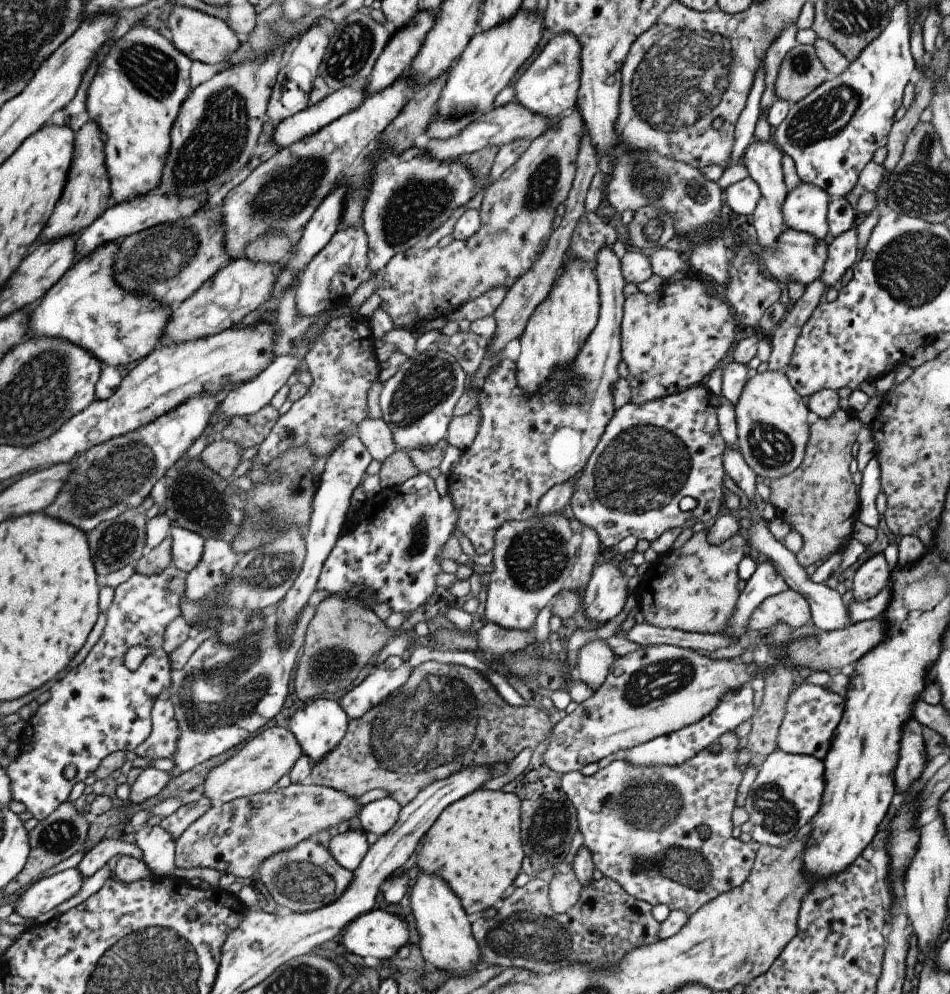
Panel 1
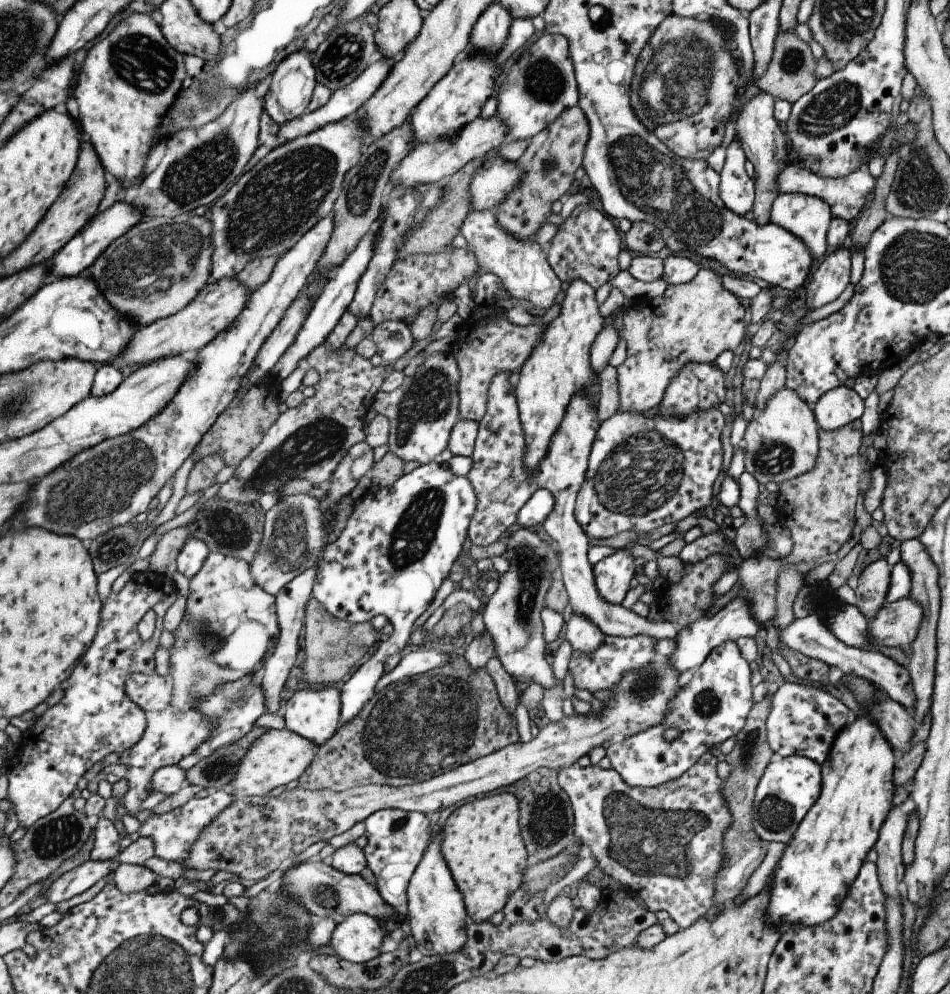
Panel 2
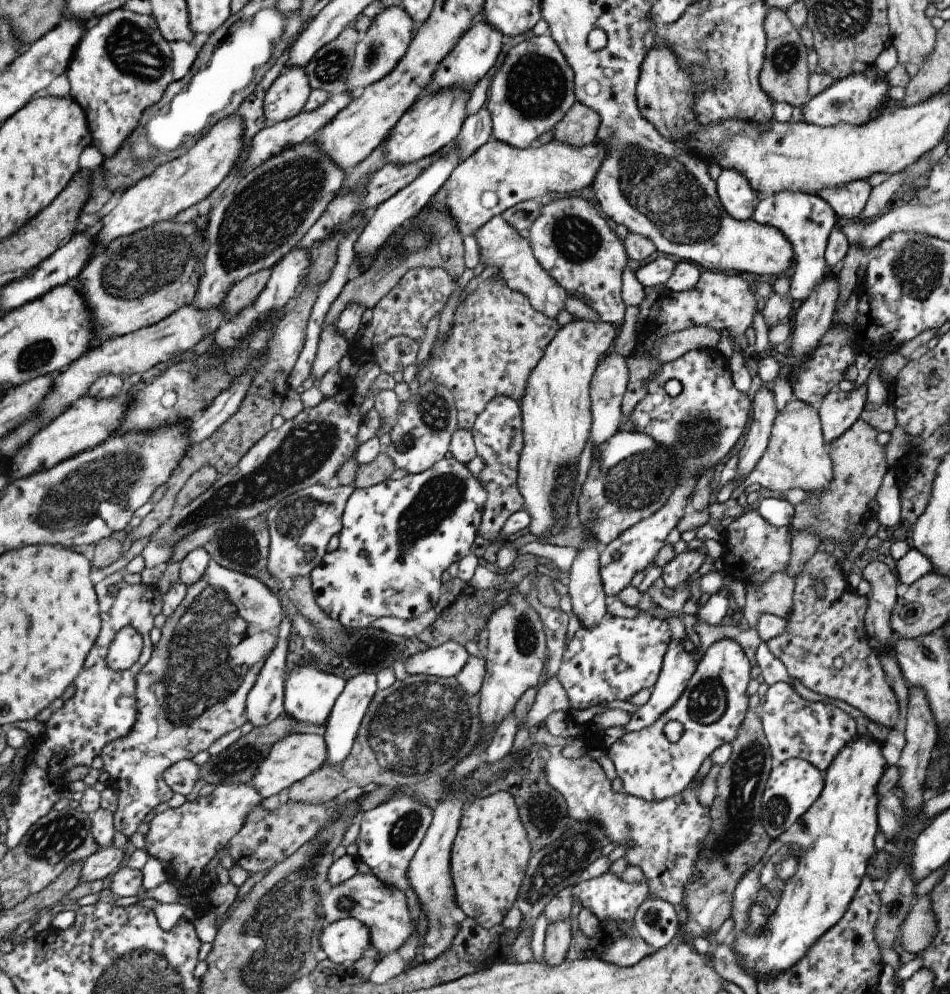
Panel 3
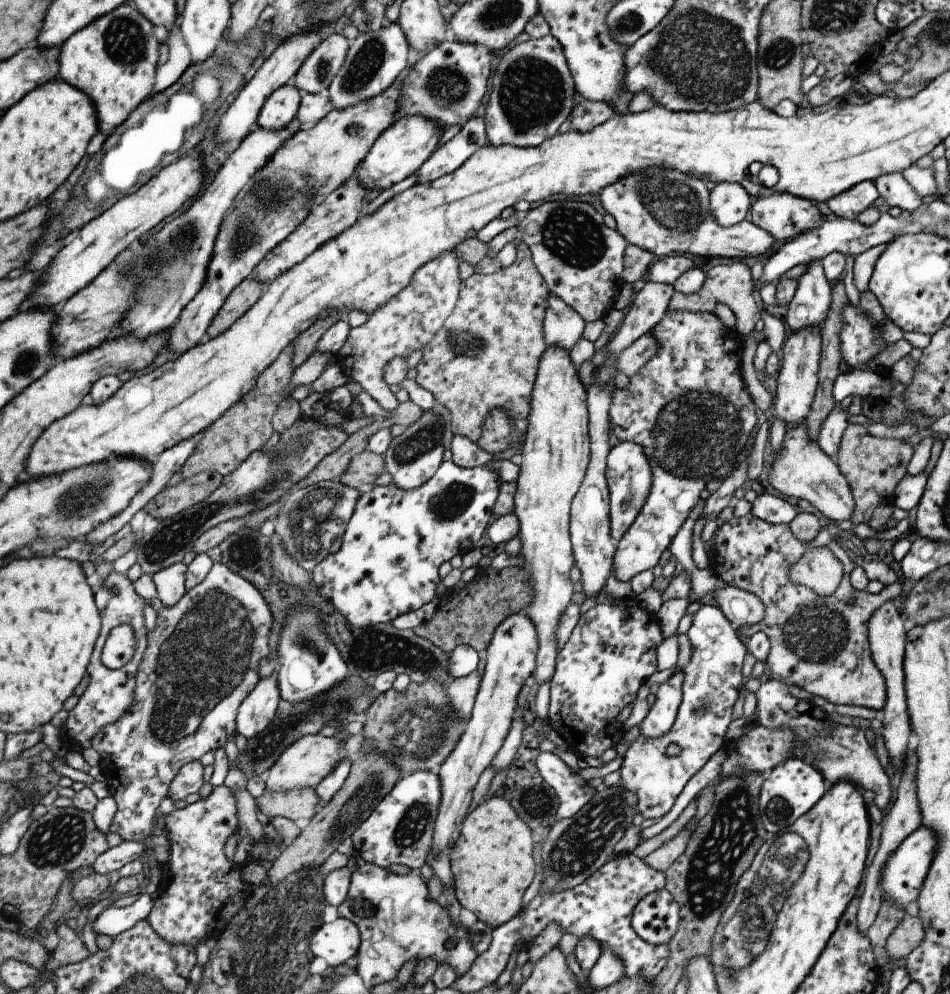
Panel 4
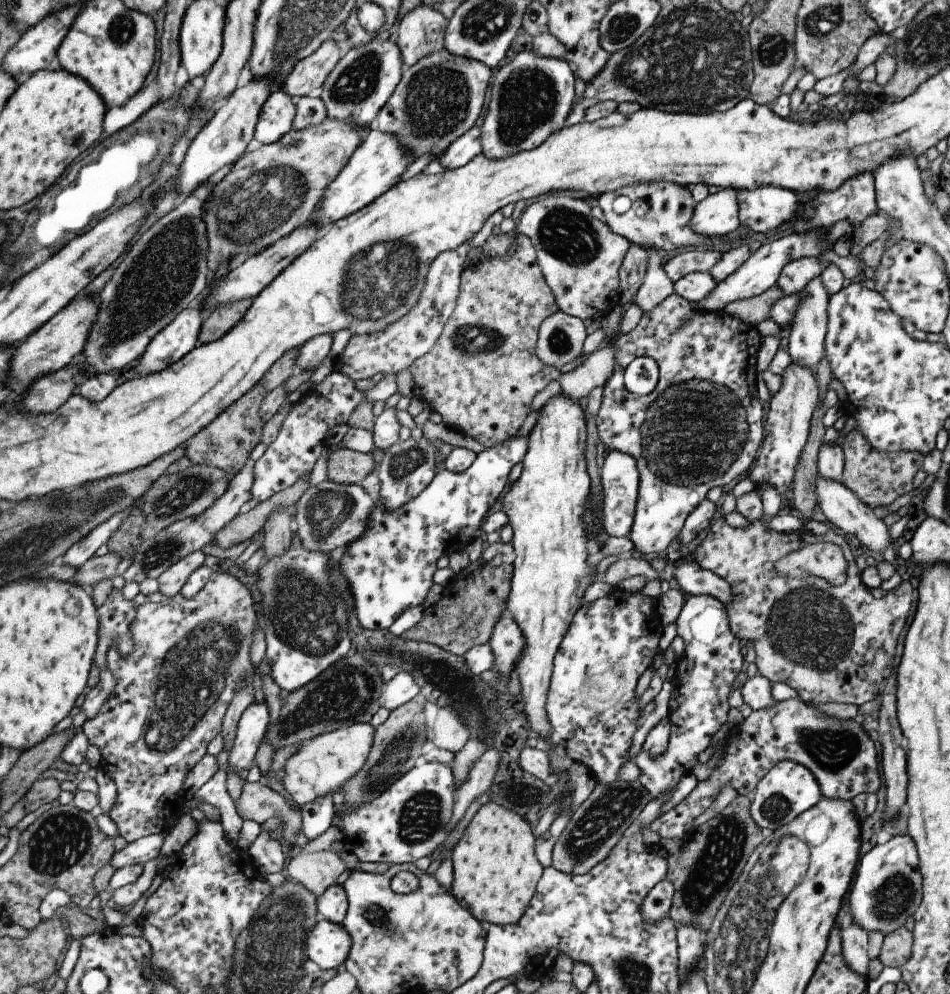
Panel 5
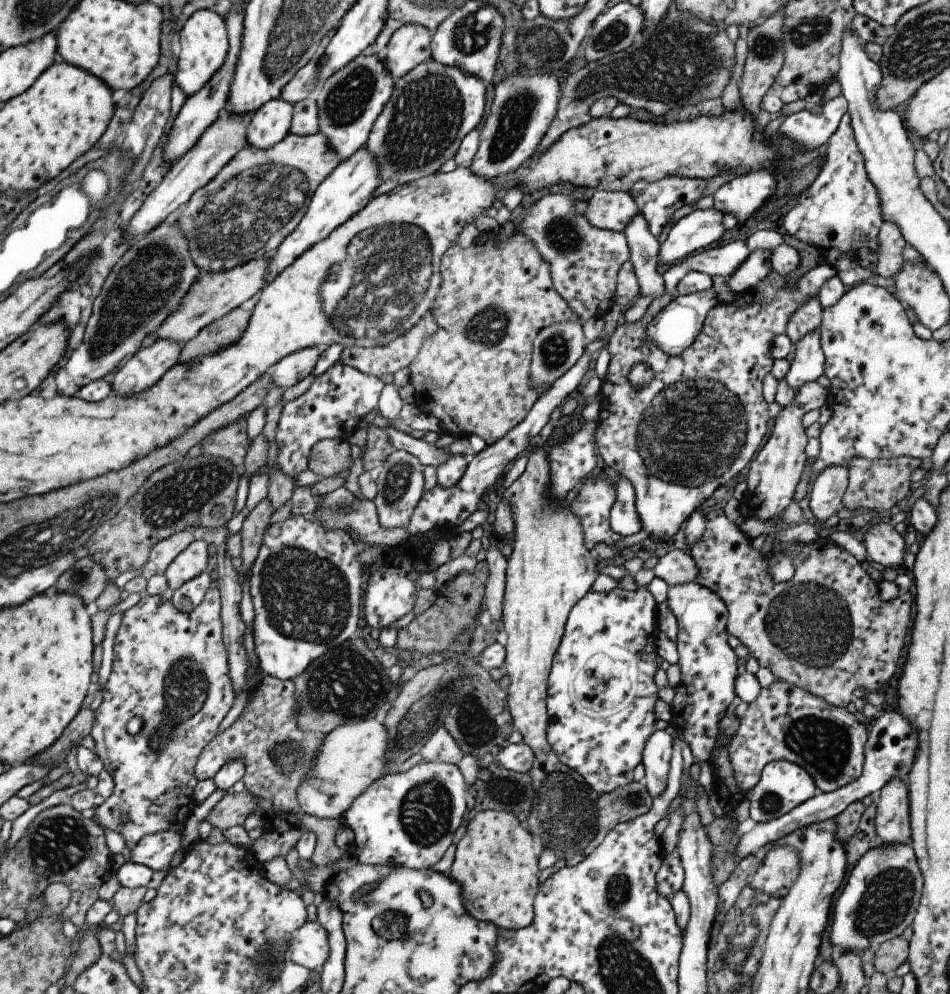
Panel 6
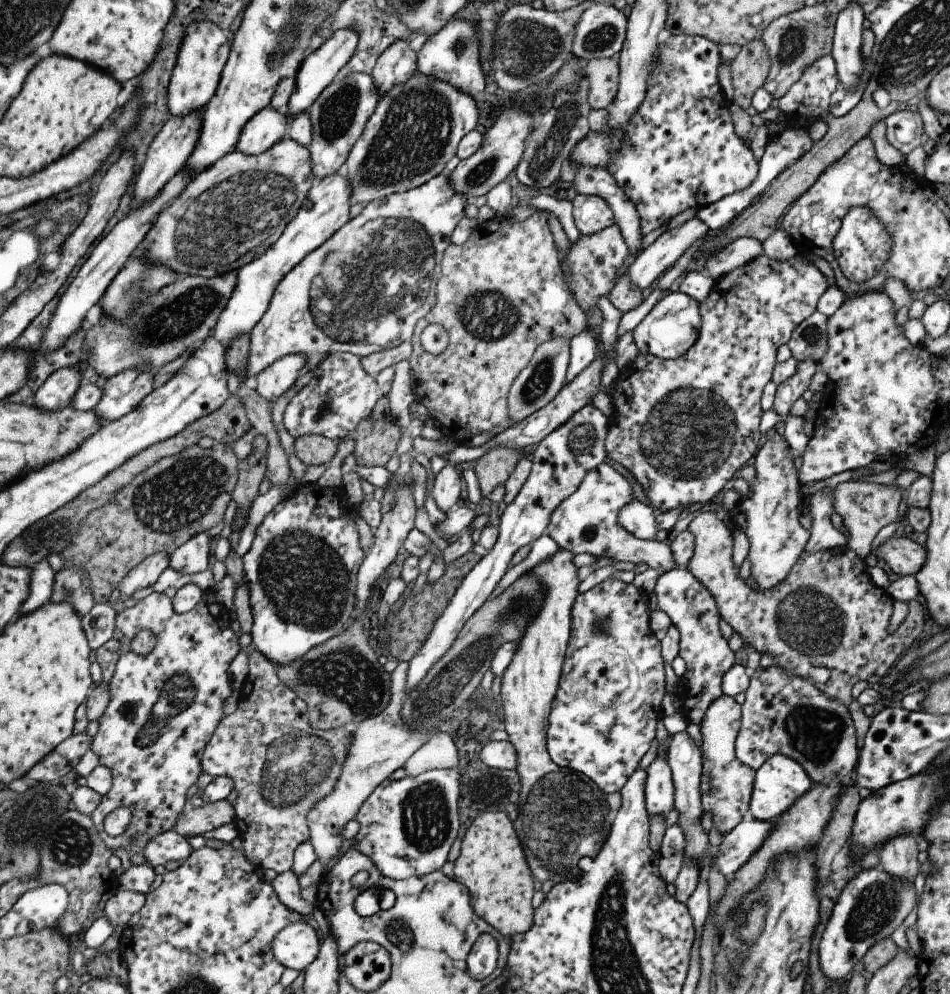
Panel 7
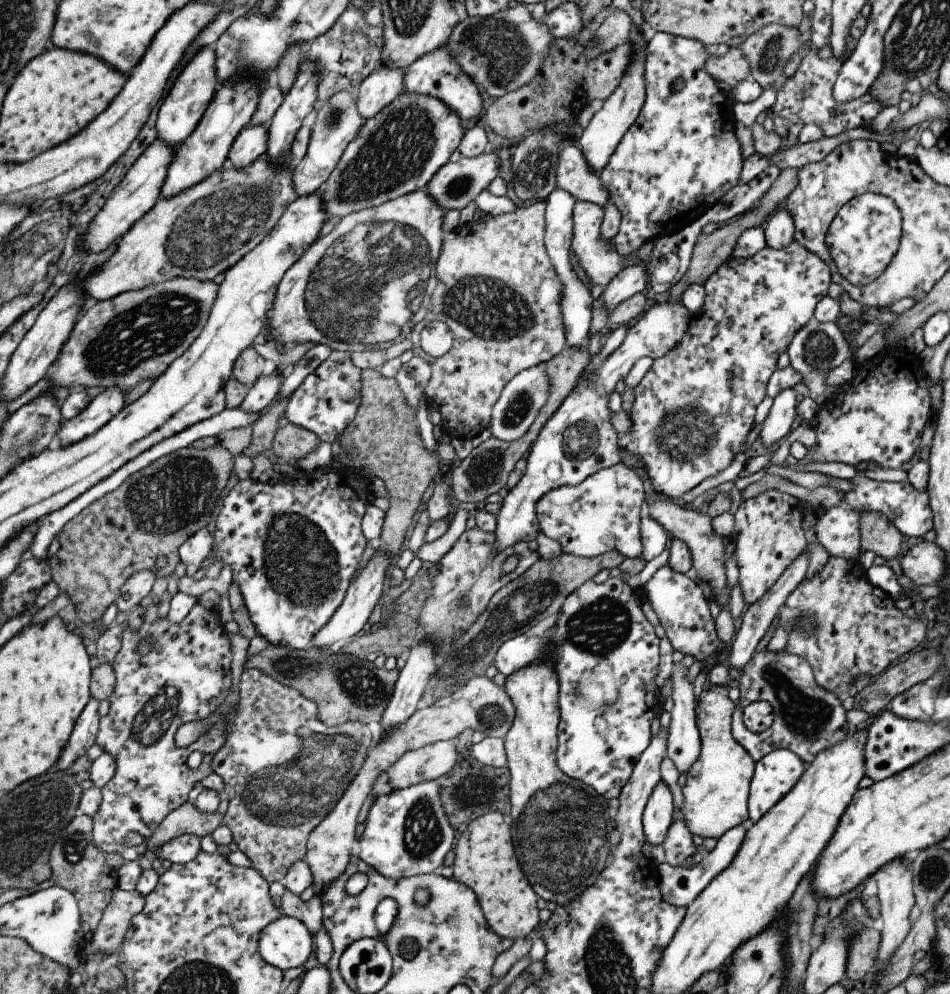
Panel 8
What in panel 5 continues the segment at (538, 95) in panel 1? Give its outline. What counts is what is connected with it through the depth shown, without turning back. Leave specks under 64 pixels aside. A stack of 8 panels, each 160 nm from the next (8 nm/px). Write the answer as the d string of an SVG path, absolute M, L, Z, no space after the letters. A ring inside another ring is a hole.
M522 50L516 52L507 64L500 66L497 72L493 72L487 112L480 126L480 147L485 158L498 159L511 153L531 150L539 146L550 134L564 127L564 120L574 102L573 82L575 82L575 76L567 64L563 58L542 57L533 50Z

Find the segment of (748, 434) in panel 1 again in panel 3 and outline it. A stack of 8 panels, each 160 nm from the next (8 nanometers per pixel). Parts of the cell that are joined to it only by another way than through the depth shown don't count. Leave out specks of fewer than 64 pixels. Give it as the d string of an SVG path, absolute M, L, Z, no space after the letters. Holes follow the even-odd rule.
M789 400L772 420L765 450L749 474L731 490L729 498L735 503L744 489L757 482L759 486L775 492L800 488L807 494L827 492L832 477L832 464L827 445L823 442L818 410L800 400Z

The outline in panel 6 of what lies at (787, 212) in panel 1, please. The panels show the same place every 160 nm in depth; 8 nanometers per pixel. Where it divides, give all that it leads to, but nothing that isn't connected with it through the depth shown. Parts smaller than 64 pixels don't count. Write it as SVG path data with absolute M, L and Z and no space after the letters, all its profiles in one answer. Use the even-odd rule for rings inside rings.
M759 169L734 177L713 194L713 207L736 218L737 225L751 218L762 205L775 198L775 180L769 171ZM818 328L804 334L792 346L788 358L790 367L783 379L793 390L804 382L817 380L824 369Z

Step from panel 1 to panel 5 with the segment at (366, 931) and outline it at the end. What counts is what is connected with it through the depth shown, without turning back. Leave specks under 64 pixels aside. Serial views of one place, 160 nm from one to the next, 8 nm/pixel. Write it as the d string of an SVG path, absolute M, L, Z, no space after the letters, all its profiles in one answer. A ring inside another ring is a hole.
M319 920L306 936L306 957L321 970L335 969L344 963L352 938L342 923Z

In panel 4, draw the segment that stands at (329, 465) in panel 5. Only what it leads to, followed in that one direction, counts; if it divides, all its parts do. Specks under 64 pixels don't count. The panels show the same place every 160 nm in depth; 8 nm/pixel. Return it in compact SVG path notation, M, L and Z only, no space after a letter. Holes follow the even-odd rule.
M361 451L348 464L347 470L339 477L345 486L361 490L375 482L384 470L384 458L371 451Z

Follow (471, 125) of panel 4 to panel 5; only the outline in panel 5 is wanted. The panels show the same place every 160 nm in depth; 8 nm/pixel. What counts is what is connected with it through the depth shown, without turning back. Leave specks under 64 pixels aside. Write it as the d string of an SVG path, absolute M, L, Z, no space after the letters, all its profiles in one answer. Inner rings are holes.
M473 125L468 128L459 138L453 140L447 146L445 152L435 158L445 170L463 166L473 156L481 153L480 128Z

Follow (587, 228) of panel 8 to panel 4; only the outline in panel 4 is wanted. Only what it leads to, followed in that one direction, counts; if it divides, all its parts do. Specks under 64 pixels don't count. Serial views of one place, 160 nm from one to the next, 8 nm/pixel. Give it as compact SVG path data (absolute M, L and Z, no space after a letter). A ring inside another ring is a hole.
M662 166L629 171L598 192L603 210L615 221L616 231L629 245L638 246L650 252L655 258L681 252L684 255L692 254L694 258L698 256L701 258L742 258L752 262L773 246L775 239L748 218L728 227L721 226L709 210L709 193L702 179Z

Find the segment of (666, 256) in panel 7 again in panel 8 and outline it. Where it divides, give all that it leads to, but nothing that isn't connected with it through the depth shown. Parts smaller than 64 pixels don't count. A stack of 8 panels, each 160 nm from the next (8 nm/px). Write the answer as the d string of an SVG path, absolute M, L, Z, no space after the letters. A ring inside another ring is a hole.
M633 261L625 264L607 284L601 294L602 301L608 310L608 314L616 304L640 293L647 284L645 263Z

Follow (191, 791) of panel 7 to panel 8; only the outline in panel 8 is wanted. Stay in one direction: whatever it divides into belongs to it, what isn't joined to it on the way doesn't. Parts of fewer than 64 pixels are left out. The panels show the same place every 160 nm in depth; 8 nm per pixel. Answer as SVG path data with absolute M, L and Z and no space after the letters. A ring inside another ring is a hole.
M185 801L181 806L178 806L175 810L172 810L161 822L160 825L153 831L151 837L149 837L146 843L146 852L154 852L154 850L164 842L171 840L172 838L181 835L195 835L201 838L205 834L211 834L221 822L222 815L216 810L212 813L202 813L200 810L196 809L196 806L188 801Z

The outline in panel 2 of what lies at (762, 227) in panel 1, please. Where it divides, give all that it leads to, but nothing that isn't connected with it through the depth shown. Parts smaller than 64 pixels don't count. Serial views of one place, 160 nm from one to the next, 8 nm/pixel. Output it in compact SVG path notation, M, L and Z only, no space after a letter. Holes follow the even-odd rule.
M767 93L753 97L747 104L743 104L735 120L735 138L743 149L746 159L753 165L754 201L749 216L758 224L768 224L769 213L773 201L780 193L777 177L786 164L787 138L782 126L773 118L772 110L774 98Z

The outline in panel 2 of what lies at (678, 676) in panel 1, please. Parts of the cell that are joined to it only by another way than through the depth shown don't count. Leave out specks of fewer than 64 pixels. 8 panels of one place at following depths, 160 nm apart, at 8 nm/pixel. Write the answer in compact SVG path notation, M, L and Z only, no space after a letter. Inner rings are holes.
M656 661L646 662L641 668L633 669L632 671L625 671L620 676L618 683L614 687L610 688L610 697L602 702L603 708L601 708L600 712L597 712L596 714L591 714L590 709L588 713L585 714L574 713L571 714L571 716L562 717L560 720L556 722L551 721L550 723L546 724L543 728L541 728L538 731L537 736L535 736L535 738L532 738L530 742L520 743L519 741L517 741L512 745L504 746L503 748L500 748L495 752L479 757L478 759L475 759L473 762L462 764L461 766L458 766L457 768L454 768L449 772L444 772L443 774L437 775L436 777L429 779L428 781L415 783L414 785L403 785L400 787L390 787L387 785L363 785L360 787L353 787L352 789L345 789L337 792L331 789L305 790L297 786L289 790L284 789L278 796L263 795L260 797L245 797L239 800L233 800L233 802L229 803L222 810L221 813L217 813L213 817L213 820L211 820L211 822L209 822L207 826L204 826L200 830L200 833L197 835L197 838L195 838L193 844L188 848L188 851L186 852L186 857L179 864L181 864L185 869L193 868L193 870L207 870L207 868L211 868L211 870L215 871L224 870L225 872L229 872L229 874L235 874L235 876L238 876L238 878L241 878L241 880L247 879L259 880L267 876L267 874L269 874L269 872L271 872L272 870L279 868L279 866L281 866L281 864L283 864L285 860L289 860L289 858L292 859L294 856L297 856L299 852L303 852L305 848L309 848L309 846L311 846L311 844L313 844L314 842L319 842L319 840L327 840L330 839L332 836L345 832L348 828L351 828L354 824L361 823L364 818L367 818L367 816L373 814L376 810L388 808L401 809L404 811L417 811L418 813L423 813L424 815L429 816L429 814L435 812L436 810L441 811L444 808L447 808L447 806L459 804L459 802L463 802L463 800L467 800L467 798L473 798L473 796L479 796L479 794L487 794L487 792L499 790L499 788L503 788L503 786L509 786L509 784L513 784L516 780L519 780L524 776L527 776L527 774L533 772L535 769L539 769L540 767L561 770L562 768L575 764L581 757L587 755L587 752L589 752L591 748L597 748L597 746L602 745L606 746L604 743L611 744L616 740L632 737L633 735L636 735L641 731L647 730L652 726L659 725L664 720L664 717L668 714L668 707L670 706L670 703L676 697L676 694L680 690L680 687L677 685L677 677L679 675L680 675L679 673L676 673L676 670L673 668L673 665L669 664L667 661L663 663Z

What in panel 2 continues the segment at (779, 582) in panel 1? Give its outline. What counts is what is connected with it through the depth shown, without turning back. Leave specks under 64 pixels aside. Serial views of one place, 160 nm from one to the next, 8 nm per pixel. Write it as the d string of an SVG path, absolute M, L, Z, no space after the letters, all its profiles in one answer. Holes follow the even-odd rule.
M735 597L711 617L701 617L688 627L678 627L676 638L673 639L677 647L675 652L668 656L667 662L673 665L676 673L681 674L685 670L693 668L694 665L701 664L709 651L720 644L734 643L739 636L741 638L745 638L745 636L756 638L757 625L758 622L751 614L746 598Z

